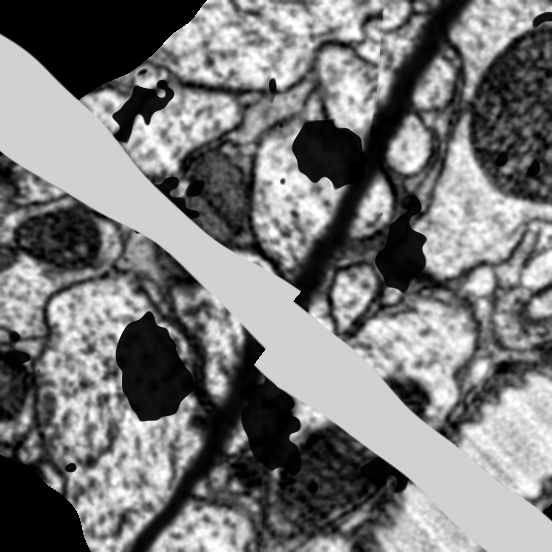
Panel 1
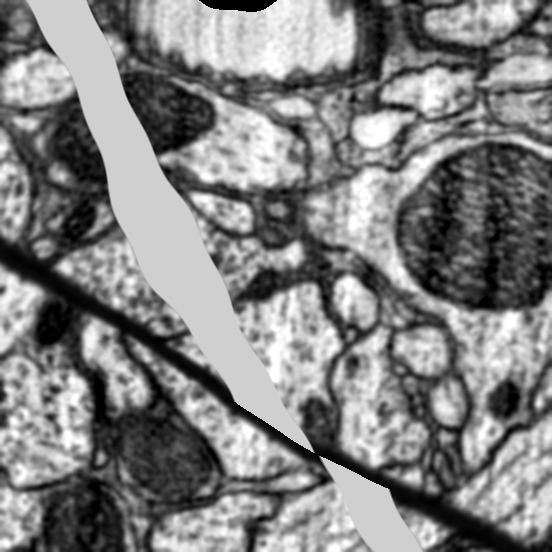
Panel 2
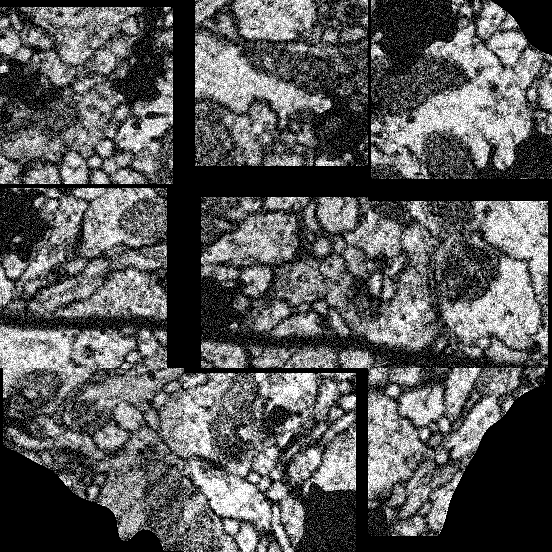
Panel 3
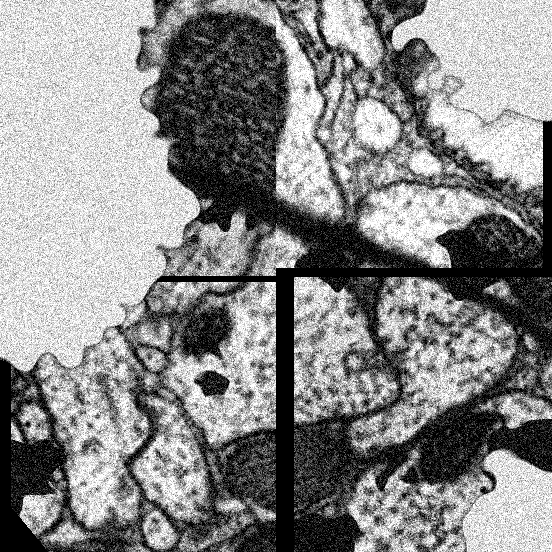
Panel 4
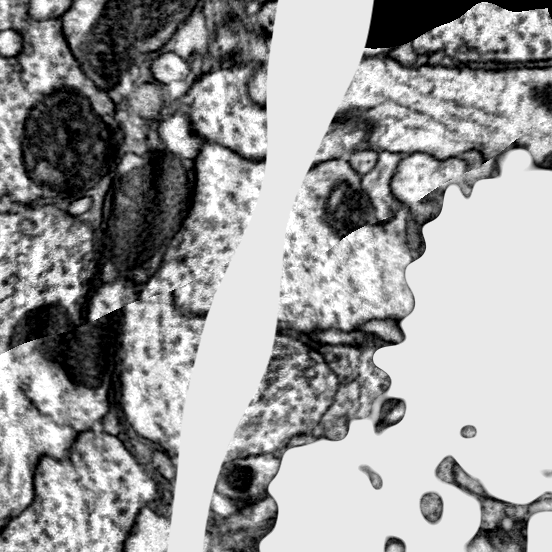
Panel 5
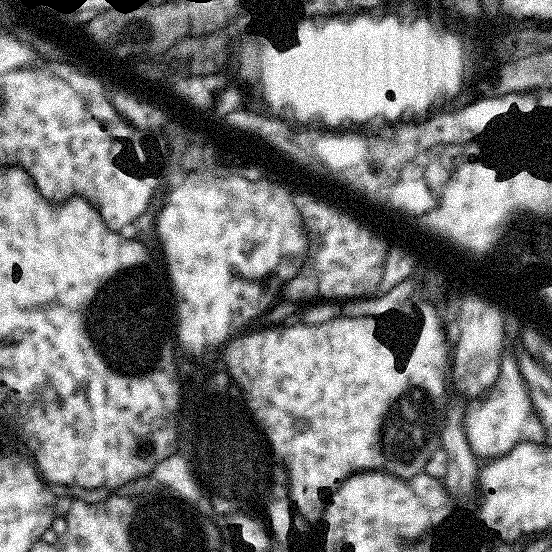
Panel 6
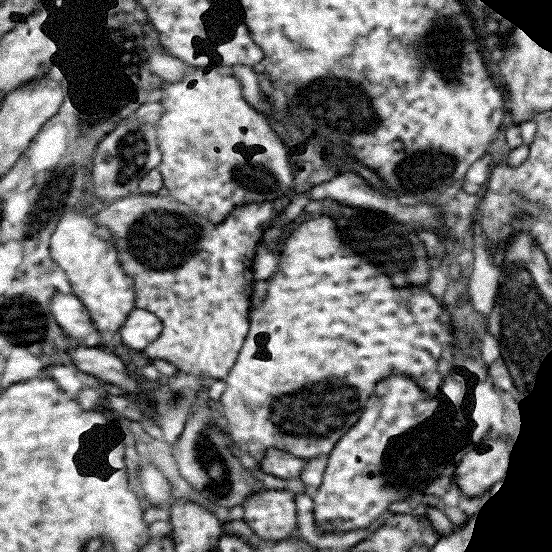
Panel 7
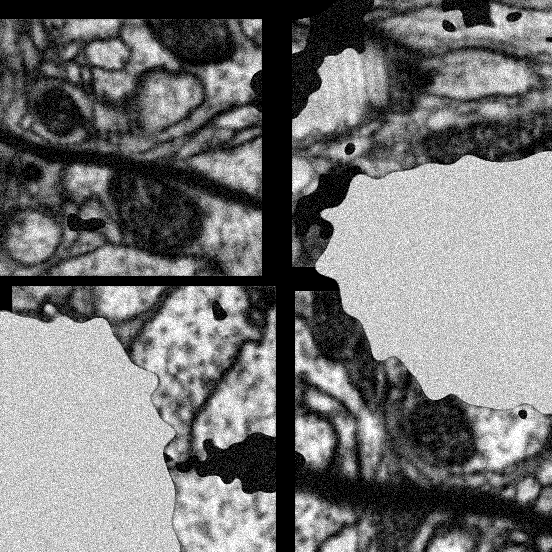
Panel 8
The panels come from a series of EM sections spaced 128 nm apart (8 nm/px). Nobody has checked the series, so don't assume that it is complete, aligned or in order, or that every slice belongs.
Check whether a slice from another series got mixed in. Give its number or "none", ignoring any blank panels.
3

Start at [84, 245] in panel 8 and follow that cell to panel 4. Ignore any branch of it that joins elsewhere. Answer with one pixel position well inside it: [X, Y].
[153, 360]

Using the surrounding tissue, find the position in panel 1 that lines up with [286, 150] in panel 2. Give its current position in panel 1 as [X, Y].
[464, 310]

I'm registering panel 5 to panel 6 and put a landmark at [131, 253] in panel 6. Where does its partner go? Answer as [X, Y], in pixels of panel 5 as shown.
[91, 401]

